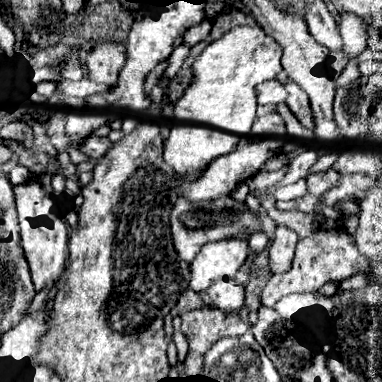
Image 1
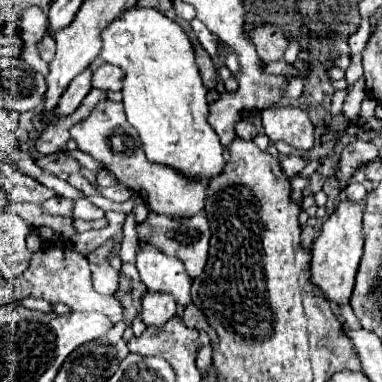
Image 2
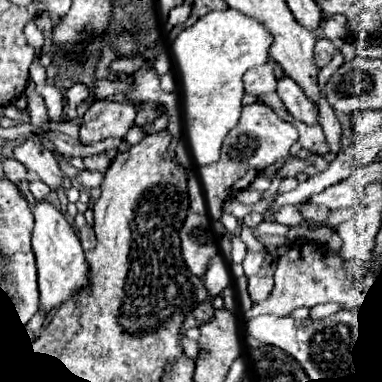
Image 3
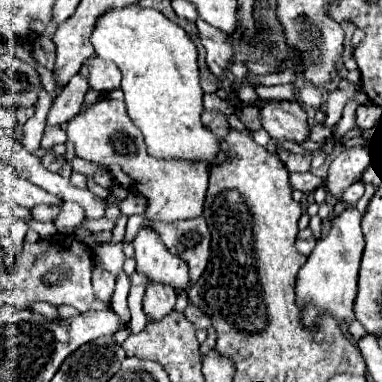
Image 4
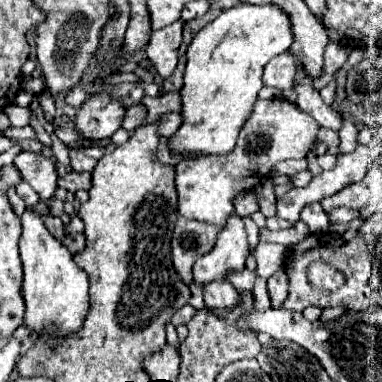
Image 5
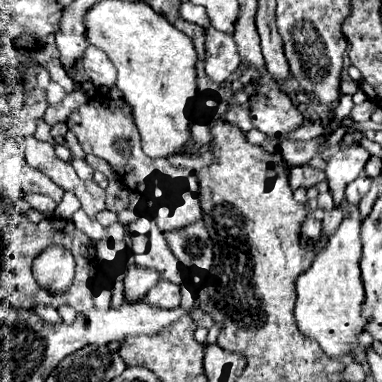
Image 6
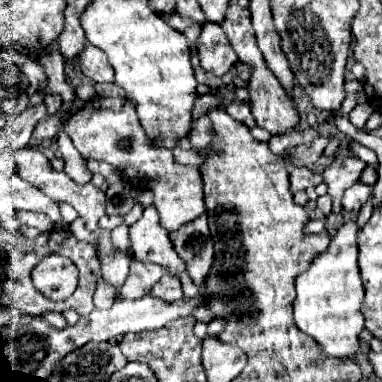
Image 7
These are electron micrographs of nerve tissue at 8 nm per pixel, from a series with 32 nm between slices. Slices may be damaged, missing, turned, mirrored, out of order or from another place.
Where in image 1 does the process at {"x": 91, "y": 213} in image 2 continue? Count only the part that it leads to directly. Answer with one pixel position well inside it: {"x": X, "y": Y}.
{"x": 291, "y": 192}

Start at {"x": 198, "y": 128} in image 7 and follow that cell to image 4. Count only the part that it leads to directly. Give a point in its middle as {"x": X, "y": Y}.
{"x": 216, "y": 121}

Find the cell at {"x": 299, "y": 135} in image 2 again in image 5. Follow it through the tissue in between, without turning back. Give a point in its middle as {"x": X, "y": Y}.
{"x": 99, "y": 118}

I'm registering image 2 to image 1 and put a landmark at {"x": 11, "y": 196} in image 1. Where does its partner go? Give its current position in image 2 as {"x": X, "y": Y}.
{"x": 367, "y": 212}

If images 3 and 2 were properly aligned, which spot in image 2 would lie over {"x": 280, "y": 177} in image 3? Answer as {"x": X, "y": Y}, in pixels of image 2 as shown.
{"x": 85, "y": 174}

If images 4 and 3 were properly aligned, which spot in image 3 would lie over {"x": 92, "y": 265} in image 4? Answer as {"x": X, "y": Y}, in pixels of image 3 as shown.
{"x": 272, "y": 269}

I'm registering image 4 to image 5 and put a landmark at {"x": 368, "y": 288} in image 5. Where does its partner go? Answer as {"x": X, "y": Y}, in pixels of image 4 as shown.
{"x": 13, "y": 288}

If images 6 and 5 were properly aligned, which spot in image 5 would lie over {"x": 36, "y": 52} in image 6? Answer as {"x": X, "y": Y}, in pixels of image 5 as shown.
{"x": 343, "y": 55}

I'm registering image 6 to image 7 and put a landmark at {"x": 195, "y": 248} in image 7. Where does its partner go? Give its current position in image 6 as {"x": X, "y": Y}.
{"x": 196, "y": 252}

